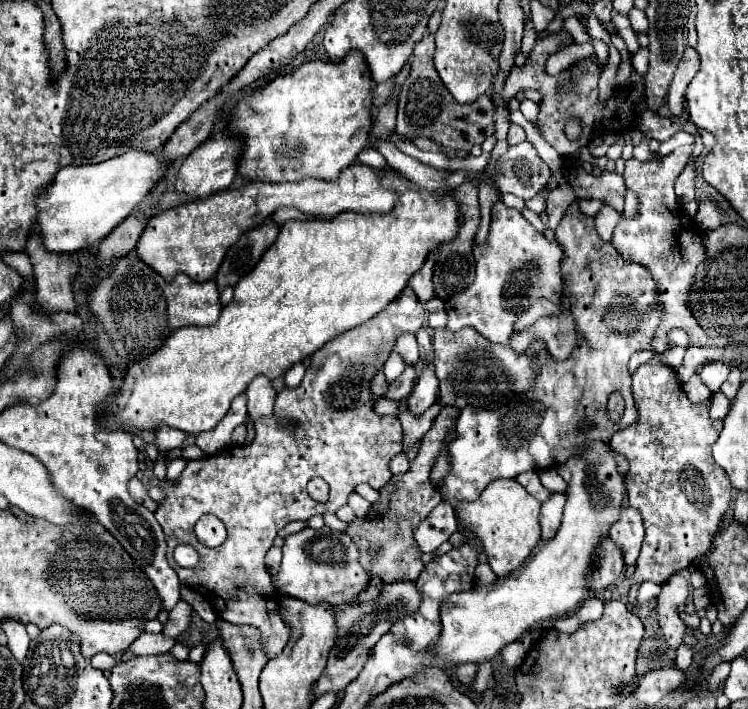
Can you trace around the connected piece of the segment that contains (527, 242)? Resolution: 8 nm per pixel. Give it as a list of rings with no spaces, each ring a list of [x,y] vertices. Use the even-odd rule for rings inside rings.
[[[501,200],[493,206],[489,238],[483,246],[473,246],[473,256],[477,268],[475,282],[467,286],[467,290],[453,294],[445,304],[449,314],[449,330],[457,332],[471,326],[491,342],[509,344],[515,316],[525,310],[533,298],[559,302],[563,288],[559,274],[563,248],[555,240],[547,240],[525,220],[519,210],[507,208]]]

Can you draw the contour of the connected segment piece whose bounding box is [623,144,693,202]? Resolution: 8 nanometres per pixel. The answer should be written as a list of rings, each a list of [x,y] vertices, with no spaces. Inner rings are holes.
[[[693,144],[681,146],[661,162],[641,162],[641,160],[627,160],[625,162],[625,184],[641,198],[677,198],[675,194],[675,180],[683,172],[689,156],[693,152]]]

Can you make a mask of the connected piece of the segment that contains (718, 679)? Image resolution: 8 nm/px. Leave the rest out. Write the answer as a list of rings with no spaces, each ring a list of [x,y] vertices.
[[[719,664],[713,668],[713,690],[717,690],[721,686],[721,682],[729,676],[729,664]]]

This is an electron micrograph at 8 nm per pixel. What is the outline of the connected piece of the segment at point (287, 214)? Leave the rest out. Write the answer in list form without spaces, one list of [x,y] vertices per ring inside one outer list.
[[[283,207],[273,214],[272,219],[280,225],[289,219],[307,220],[308,217],[296,208]]]

